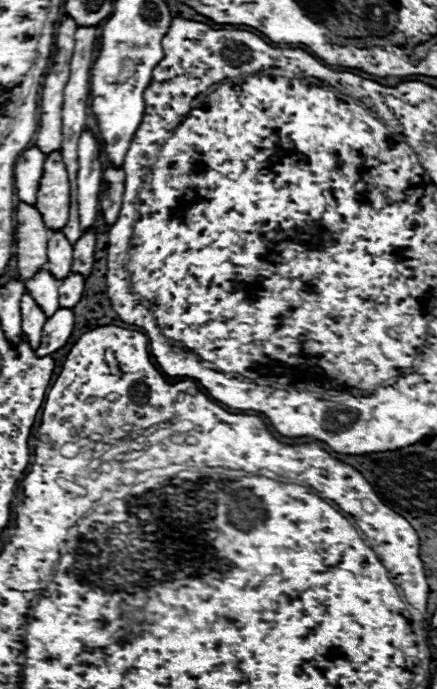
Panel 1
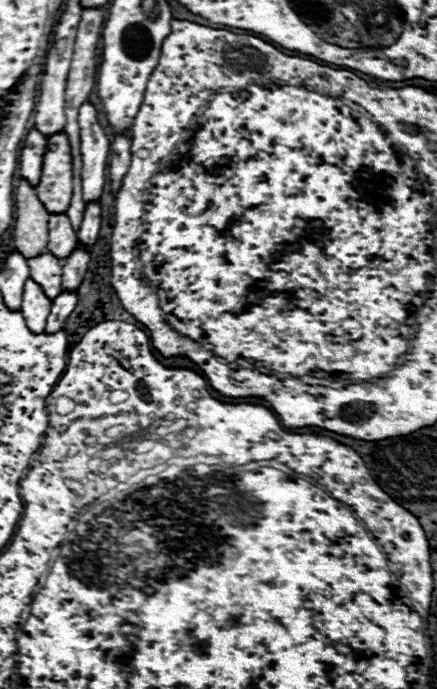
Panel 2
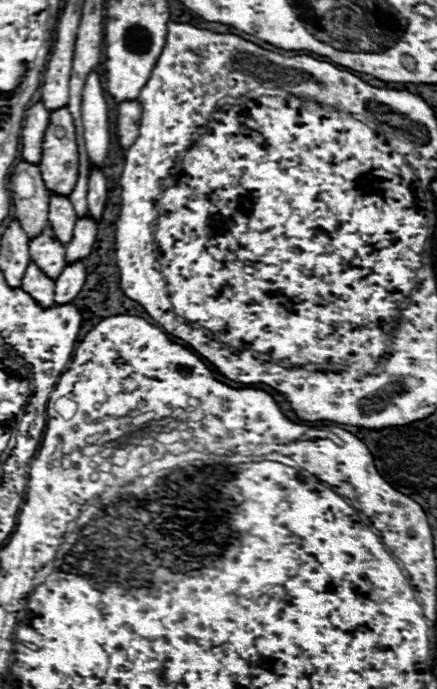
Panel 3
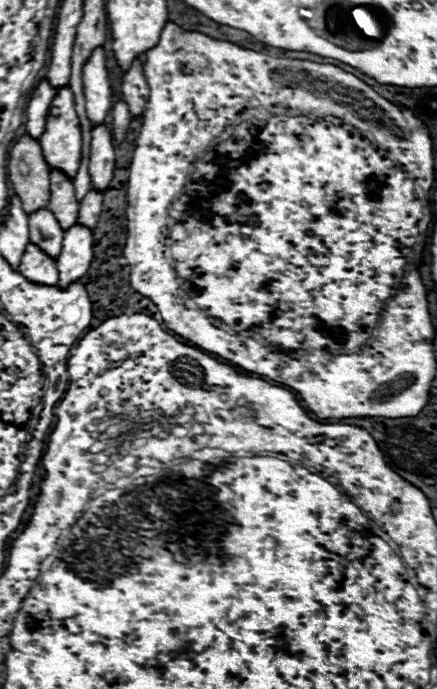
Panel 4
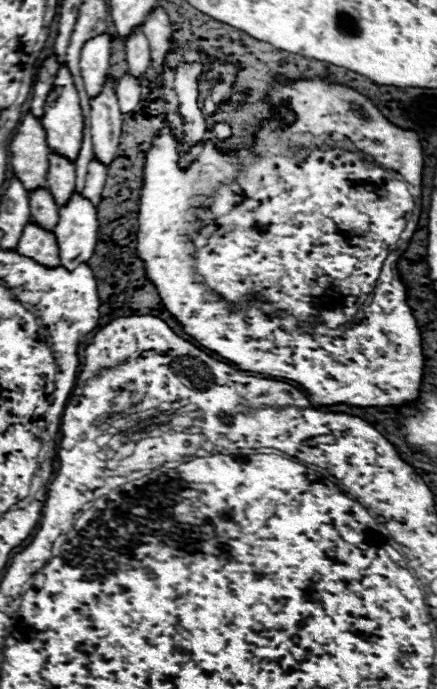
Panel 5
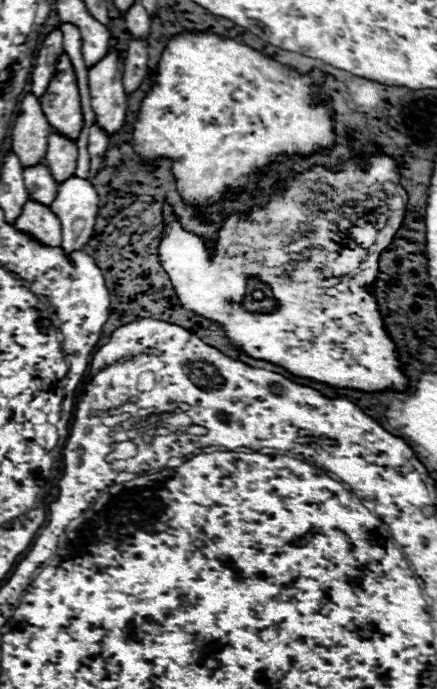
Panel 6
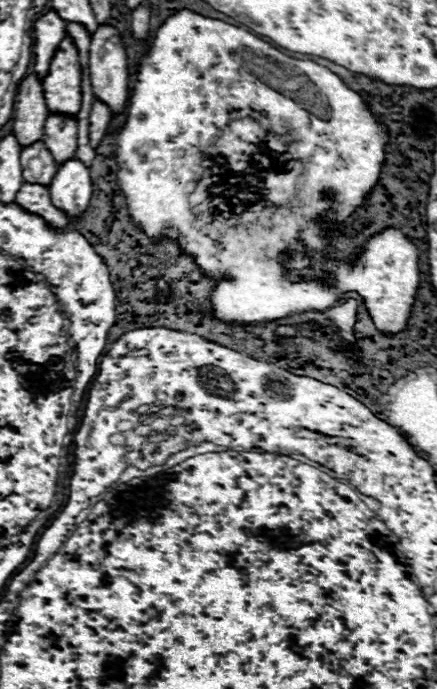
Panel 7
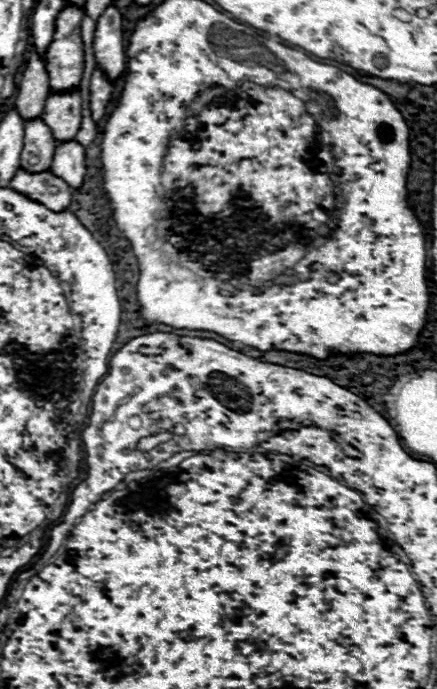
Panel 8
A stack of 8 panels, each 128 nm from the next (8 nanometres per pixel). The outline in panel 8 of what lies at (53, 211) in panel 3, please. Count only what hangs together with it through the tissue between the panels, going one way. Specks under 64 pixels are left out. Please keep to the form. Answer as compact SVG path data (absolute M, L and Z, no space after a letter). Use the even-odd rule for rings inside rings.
M80 90L56 92L46 98L42 118L52 126L52 134L56 142L74 140L80 128Z

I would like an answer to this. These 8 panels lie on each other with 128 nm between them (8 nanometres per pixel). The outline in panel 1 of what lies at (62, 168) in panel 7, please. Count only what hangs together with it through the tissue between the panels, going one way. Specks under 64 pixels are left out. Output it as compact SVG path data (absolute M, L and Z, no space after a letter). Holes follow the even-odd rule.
M58 308L44 324L42 330L42 342L40 348L36 350L38 356L44 354L54 354L58 348L66 344L74 328L74 312L68 308Z

